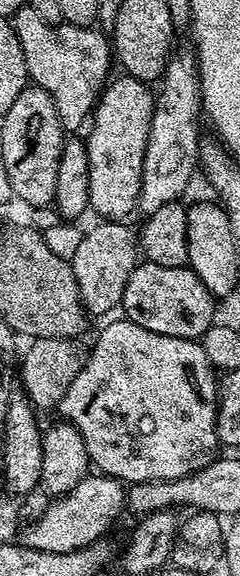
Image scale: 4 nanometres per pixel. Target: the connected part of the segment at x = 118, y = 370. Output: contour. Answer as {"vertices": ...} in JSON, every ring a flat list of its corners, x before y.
{"vertices":[[127,320,112,322,100,330,96,343,90,346,84,359,82,372,74,376,70,388,66,388,66,396,62,396,58,407,59,417,70,422,82,436,86,444,88,461,99,473,109,478,119,478,125,484,146,481,174,481,180,477,194,473,198,469,206,468,217,457,216,446,216,411,218,409,218,374,212,369,210,360,206,360,206,352,199,341,178,336,162,336,158,332,150,332,150,328,142,328,138,324]]}

